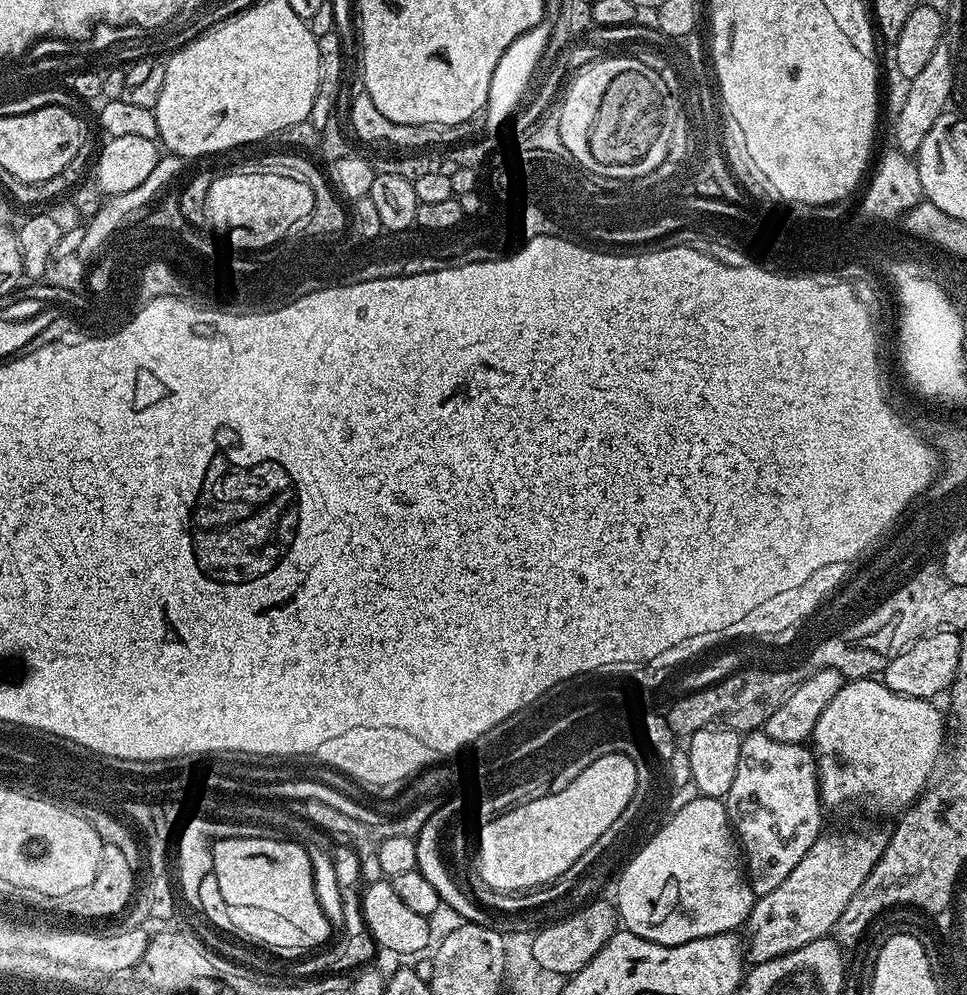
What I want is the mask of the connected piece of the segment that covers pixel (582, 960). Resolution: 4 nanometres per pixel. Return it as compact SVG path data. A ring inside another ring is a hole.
M597 898L591 903L575 909L573 916L565 918L561 924L556 924L553 928L544 928L535 933L534 940L534 959L543 969L554 970L557 974L562 974L565 978L571 978L576 972L581 972L610 942L610 938L618 931L618 913L615 903L604 901L604 898Z

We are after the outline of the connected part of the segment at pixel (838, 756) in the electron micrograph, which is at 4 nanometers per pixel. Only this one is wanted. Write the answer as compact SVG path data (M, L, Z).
M876 678L845 682L830 698L830 706L822 710L822 718L818 718L812 731L810 744L816 753L816 773L820 775L820 803L832 809L861 800L876 812L895 814L911 808L933 779L940 751L946 748L946 720L934 705L932 700L898 694Z

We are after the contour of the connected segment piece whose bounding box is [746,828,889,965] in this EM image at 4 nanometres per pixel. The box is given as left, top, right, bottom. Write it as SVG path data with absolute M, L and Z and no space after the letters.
M868 828L865 832L836 832L833 836L821 834L814 842L814 846L806 850L806 858L802 858L802 862L798 862L798 866L790 870L787 878L782 878L780 885L774 886L770 894L755 897L746 921L747 959L753 965L770 962L782 954L798 950L798 946L806 946L806 942L825 939L835 929L838 918L842 918L842 910L846 910L850 898L858 894L862 882L866 882L870 870L874 870L878 858L882 858L888 845L888 838L887 831L879 832L876 828Z

